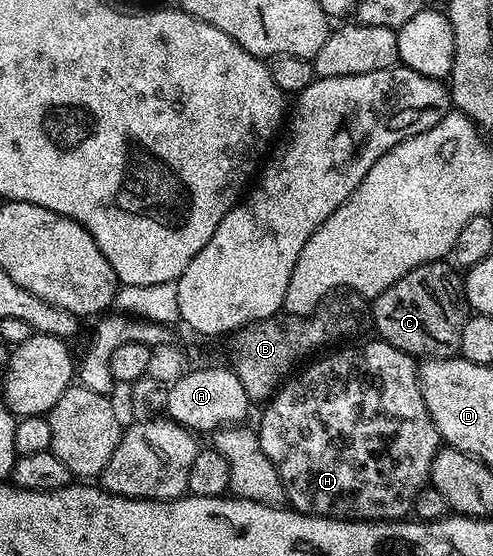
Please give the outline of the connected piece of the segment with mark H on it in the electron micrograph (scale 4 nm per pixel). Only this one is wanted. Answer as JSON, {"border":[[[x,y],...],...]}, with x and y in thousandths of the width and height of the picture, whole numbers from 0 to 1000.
{"border":[[[753,610],[740,619],[726,621],[724,626],[690,626],[684,633],[653,642],[651,647],[635,646],[631,649],[635,655],[627,662],[611,660],[598,674],[578,682],[560,700],[552,718],[533,728],[535,750],[527,755],[527,770],[523,768],[527,800],[540,824],[548,824],[548,831],[556,835],[572,860],[582,905],[598,919],[623,928],[659,928],[671,935],[817,935],[838,919],[844,894],[870,869],[876,854],[876,833],[897,804],[897,793],[872,752],[872,737],[864,737],[846,649],[828,635],[791,622],[781,612]]]}

